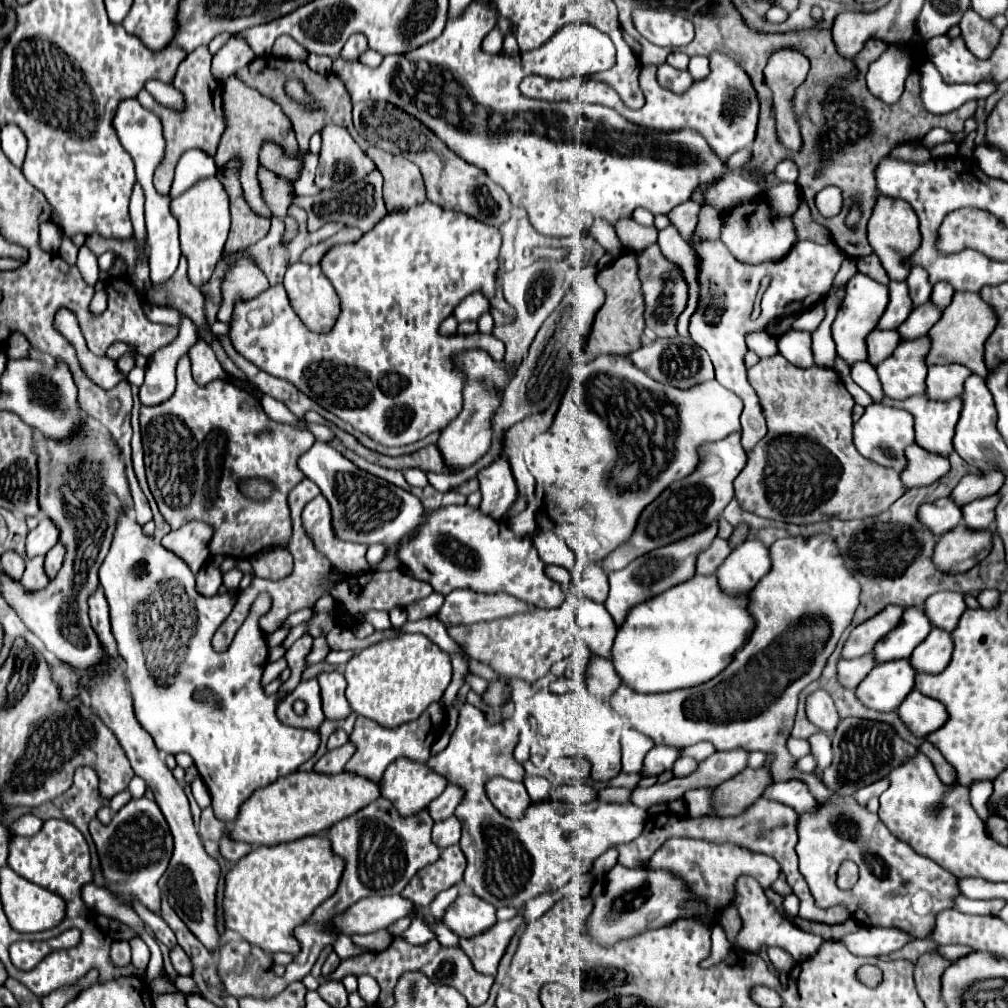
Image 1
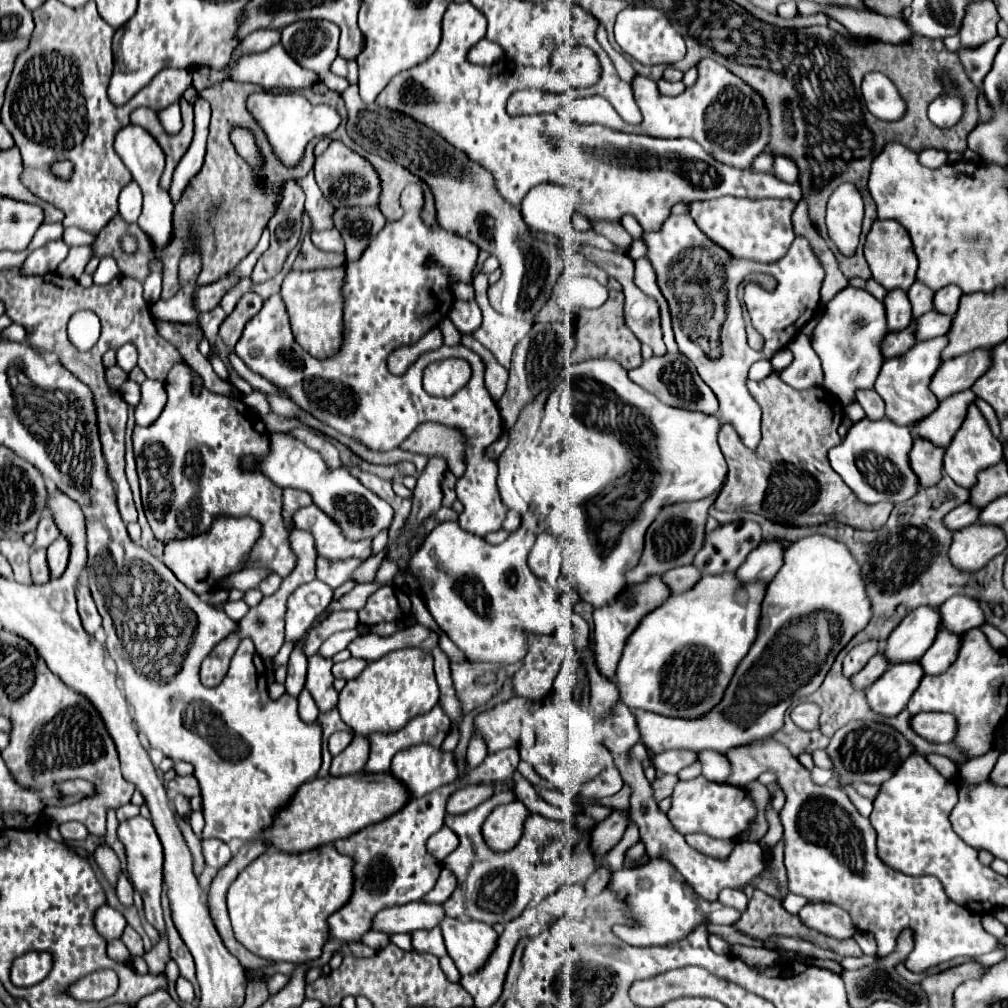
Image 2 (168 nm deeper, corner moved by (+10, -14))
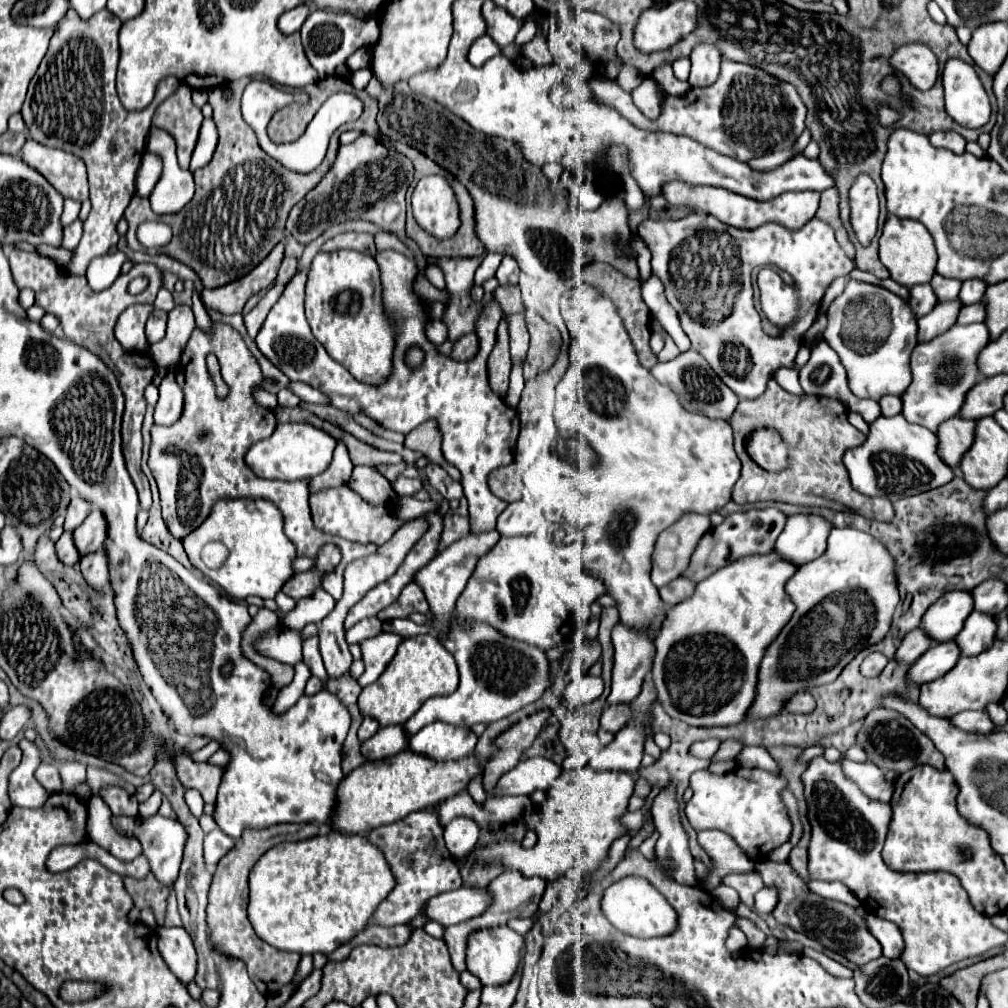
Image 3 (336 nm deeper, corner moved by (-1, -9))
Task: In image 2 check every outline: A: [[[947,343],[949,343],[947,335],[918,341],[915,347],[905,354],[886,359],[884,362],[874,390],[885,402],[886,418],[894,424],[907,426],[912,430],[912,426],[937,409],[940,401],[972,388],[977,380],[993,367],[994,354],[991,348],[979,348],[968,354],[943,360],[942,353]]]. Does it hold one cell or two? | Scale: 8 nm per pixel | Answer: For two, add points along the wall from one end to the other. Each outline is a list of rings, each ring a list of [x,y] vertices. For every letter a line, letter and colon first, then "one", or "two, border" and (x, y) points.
A: two, border (944, 360), (929, 382), (929, 389), (940, 400)

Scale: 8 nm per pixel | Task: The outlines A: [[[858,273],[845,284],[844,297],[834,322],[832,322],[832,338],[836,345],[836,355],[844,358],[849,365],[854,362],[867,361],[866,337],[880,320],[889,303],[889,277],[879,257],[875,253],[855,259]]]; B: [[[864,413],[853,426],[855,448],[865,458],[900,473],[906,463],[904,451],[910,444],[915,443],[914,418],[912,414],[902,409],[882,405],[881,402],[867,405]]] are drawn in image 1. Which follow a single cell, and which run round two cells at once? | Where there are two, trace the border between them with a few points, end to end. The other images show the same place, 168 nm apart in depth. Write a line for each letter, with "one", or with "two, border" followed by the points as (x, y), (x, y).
A: two, border (858, 273), (868, 275), (872, 279), (887, 285)
B: one

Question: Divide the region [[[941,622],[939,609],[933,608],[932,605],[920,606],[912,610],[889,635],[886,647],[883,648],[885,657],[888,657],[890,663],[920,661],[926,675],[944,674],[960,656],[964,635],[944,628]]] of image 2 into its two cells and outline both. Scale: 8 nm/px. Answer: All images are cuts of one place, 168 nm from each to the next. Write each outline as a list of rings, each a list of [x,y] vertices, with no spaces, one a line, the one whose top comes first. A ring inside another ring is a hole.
[[[932,605],[912,610],[889,635],[886,647],[883,648],[885,657],[888,657],[890,663],[920,661],[935,642],[941,622],[939,609]]]
[[[940,626],[935,642],[920,658],[925,674],[930,676],[944,674],[960,656],[962,643],[964,635]]]

